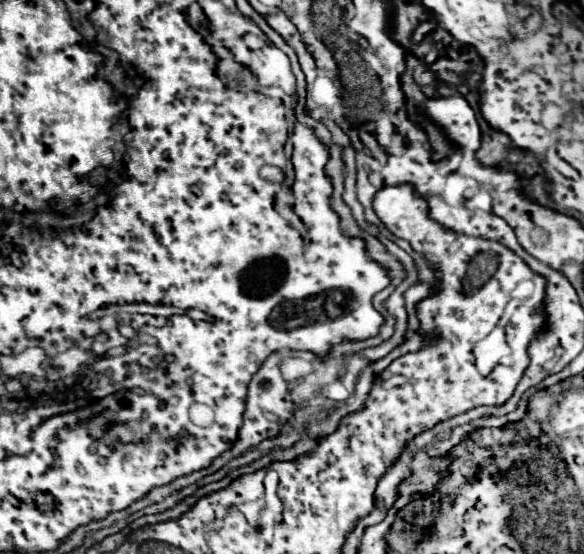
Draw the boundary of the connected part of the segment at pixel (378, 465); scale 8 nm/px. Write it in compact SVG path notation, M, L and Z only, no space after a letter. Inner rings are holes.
M412 183L380 189L374 197L374 211L396 237L410 241L412 249L424 253L428 263L438 269L442 293L434 299L424 299L418 305L420 331L438 331L438 337L432 347L398 357L386 371L380 373L368 395L366 407L360 413L344 417L336 433L320 439L318 451L312 453L314 467L312 461L304 459L272 465L278 469L280 489L286 491L286 497L282 497L282 501L288 499L288 503L290 499L302 495L298 493L298 487L304 485L308 477L316 477L312 471L326 469L326 465L342 465L342 469L350 469L350 473L354 473L354 481L362 485L362 505L366 505L366 513L372 513L378 481L400 459L404 447L416 435L474 407L504 405L512 397L516 385L530 365L530 343L548 331L546 279L532 271L526 261L522 261L514 251L498 241L458 235L438 221L430 219L430 205L416 193L416 187ZM480 251L494 251L500 255L498 275L490 277L488 283L480 287L472 287L468 283L468 267L472 257ZM514 291L518 291L518 305L510 315L508 305L514 301ZM502 323L504 341L510 347L510 355L498 359L490 373L482 375L472 353L474 345L486 339L492 329Z

